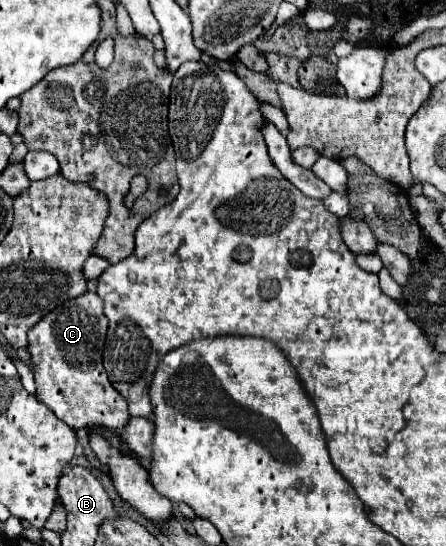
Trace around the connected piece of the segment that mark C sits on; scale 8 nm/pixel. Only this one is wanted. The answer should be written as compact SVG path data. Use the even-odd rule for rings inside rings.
M84 292L46 314L28 330L28 352L36 382L36 400L74 430L96 426L122 430L130 418L126 400L114 390L102 366L106 328L108 322L102 314L102 298L98 298L96 292Z

